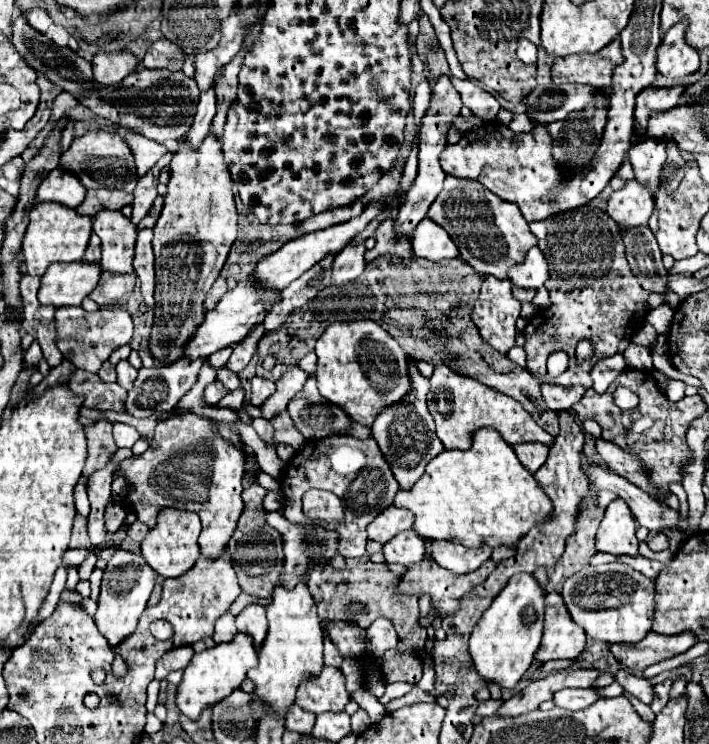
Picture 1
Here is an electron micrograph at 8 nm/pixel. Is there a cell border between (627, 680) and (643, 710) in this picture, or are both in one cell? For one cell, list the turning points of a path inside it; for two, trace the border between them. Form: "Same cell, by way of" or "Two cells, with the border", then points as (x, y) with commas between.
Two cells, with the border (632, 695), (635, 698), (641, 700), (641, 702), (649, 705)

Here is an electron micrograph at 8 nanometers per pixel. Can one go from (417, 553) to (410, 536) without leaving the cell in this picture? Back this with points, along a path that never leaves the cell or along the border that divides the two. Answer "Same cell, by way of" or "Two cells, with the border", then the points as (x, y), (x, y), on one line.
Same cell, by way of (414, 545)

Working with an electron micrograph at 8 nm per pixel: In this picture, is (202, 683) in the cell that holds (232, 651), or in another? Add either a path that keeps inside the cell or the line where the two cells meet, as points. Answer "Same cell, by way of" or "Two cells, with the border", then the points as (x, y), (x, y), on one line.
Same cell, by way of (223, 670)

